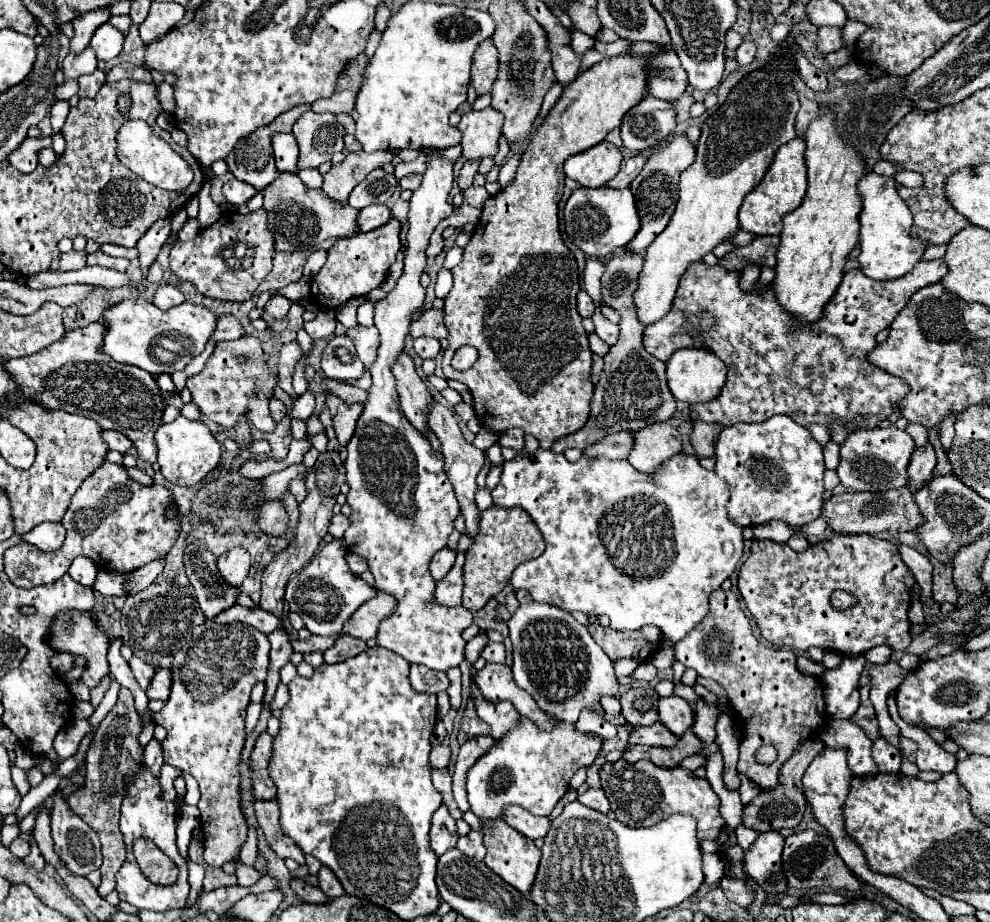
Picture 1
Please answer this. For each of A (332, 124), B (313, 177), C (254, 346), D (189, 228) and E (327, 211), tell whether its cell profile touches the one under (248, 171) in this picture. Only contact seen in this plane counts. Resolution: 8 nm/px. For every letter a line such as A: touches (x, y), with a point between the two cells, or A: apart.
A: touches (298, 117)
B: apart
C: apart
D: apart
E: touches (271, 182)

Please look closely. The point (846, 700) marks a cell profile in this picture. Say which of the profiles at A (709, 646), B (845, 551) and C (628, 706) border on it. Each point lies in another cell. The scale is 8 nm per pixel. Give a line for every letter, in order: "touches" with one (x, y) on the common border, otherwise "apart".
A: touches (823, 697)
B: touches (853, 655)
C: apart

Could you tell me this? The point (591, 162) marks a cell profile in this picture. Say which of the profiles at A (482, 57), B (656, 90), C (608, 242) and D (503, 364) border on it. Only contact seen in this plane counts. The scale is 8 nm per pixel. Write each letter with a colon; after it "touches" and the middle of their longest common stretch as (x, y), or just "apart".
A: apart
B: apart
C: touches (593, 187)
D: touches (577, 154)

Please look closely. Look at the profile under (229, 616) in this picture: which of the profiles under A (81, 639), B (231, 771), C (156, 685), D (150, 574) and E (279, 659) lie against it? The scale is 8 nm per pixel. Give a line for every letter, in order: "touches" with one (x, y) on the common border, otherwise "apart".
A: apart
B: touches (242, 623)
C: apart
D: apart
E: touches (276, 630)

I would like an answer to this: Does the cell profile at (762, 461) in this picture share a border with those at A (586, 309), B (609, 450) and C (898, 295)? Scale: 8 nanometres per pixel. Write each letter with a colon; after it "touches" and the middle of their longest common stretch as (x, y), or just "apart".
A: apart
B: apart
C: touches (769, 418)

